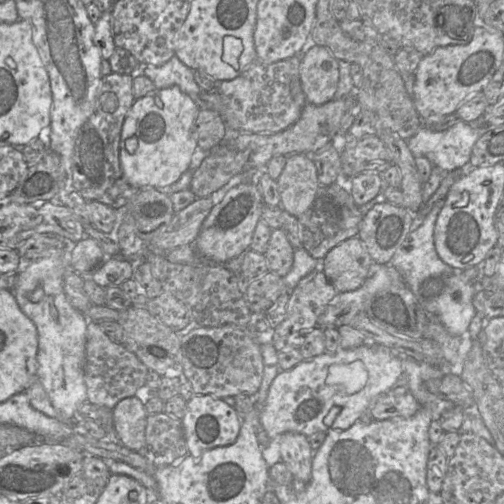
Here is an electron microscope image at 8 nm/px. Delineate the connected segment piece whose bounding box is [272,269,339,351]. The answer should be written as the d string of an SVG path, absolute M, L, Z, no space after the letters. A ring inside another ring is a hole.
M321 269L309 273L302 278L289 292L286 317L272 330L272 344L277 351L299 348L304 343L305 334L317 326L317 320L324 308L339 292L326 278Z

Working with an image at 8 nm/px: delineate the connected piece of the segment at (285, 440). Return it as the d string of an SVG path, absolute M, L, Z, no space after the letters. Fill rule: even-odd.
M286 432L280 436L281 459L301 483L308 483L311 478L314 450L309 438L297 432Z

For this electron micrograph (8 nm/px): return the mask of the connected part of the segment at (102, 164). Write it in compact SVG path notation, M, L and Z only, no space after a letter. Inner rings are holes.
M110 73L102 76L94 111L81 127L74 149L74 189L85 200L98 201L114 209L124 207L139 190L128 183L120 163L122 125L135 100L132 86L133 76L130 74Z

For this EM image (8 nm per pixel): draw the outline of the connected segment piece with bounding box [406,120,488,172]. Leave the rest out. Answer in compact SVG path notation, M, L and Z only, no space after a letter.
M460 120L451 128L435 131L423 126L406 142L414 157L426 157L445 172L470 166L472 150L488 127L474 127Z

